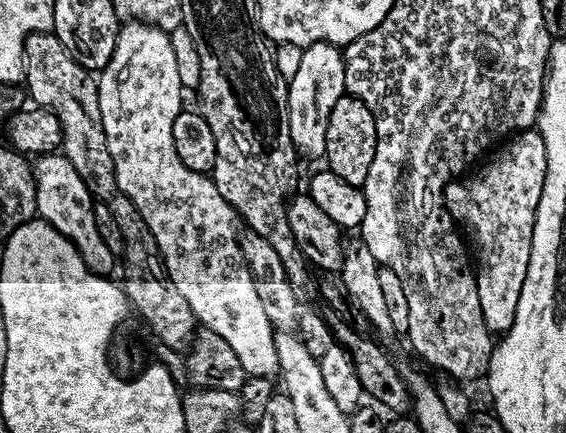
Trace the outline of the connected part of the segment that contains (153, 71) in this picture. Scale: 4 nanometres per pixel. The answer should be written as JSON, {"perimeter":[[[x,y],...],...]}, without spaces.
{"perimeter":[[[123,23],[118,30],[116,50],[112,50],[112,58],[108,58],[108,66],[104,66],[102,71],[97,73],[96,79],[98,81],[98,93],[100,94],[100,118],[104,122],[104,138],[108,142],[108,154],[112,154],[112,166],[116,170],[116,182],[123,194],[136,206],[136,210],[140,210],[140,218],[144,218],[148,230],[152,230],[152,238],[156,238],[158,252],[162,256],[164,266],[168,270],[176,290],[180,290],[181,296],[188,301],[188,306],[192,310],[195,321],[202,328],[212,330],[220,338],[224,338],[224,342],[228,342],[228,346],[232,346],[232,350],[236,354],[236,358],[240,360],[247,376],[277,377],[278,359],[276,358],[276,342],[274,341],[275,330],[268,322],[268,314],[264,314],[260,294],[256,294],[256,282],[248,270],[248,262],[242,253],[240,231],[238,232],[240,217],[234,211],[232,205],[224,202],[224,194],[220,194],[220,190],[216,190],[213,179],[207,173],[188,170],[188,166],[184,166],[184,162],[180,162],[180,154],[176,154],[176,142],[172,142],[172,125],[176,123],[176,114],[184,111],[184,104],[182,104],[184,89],[180,82],[180,73],[176,70],[176,57],[172,50],[170,33],[154,24]]]}

